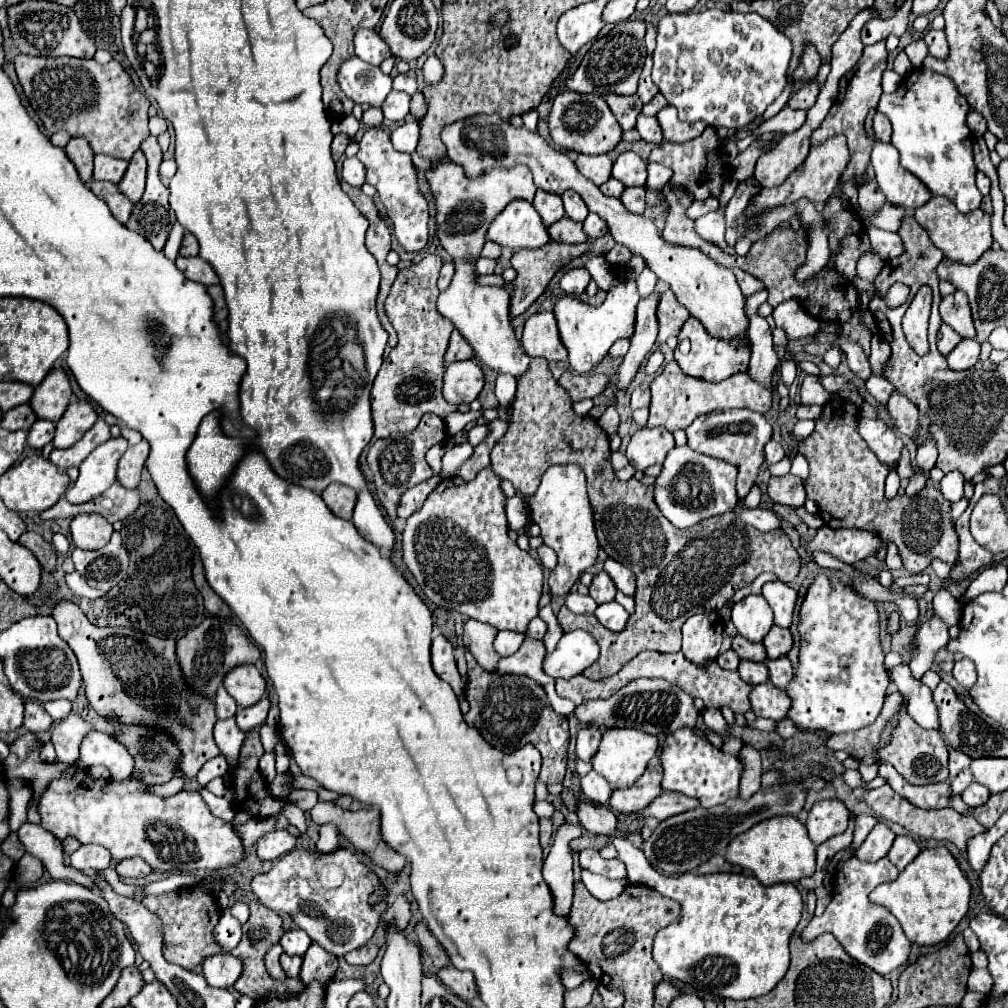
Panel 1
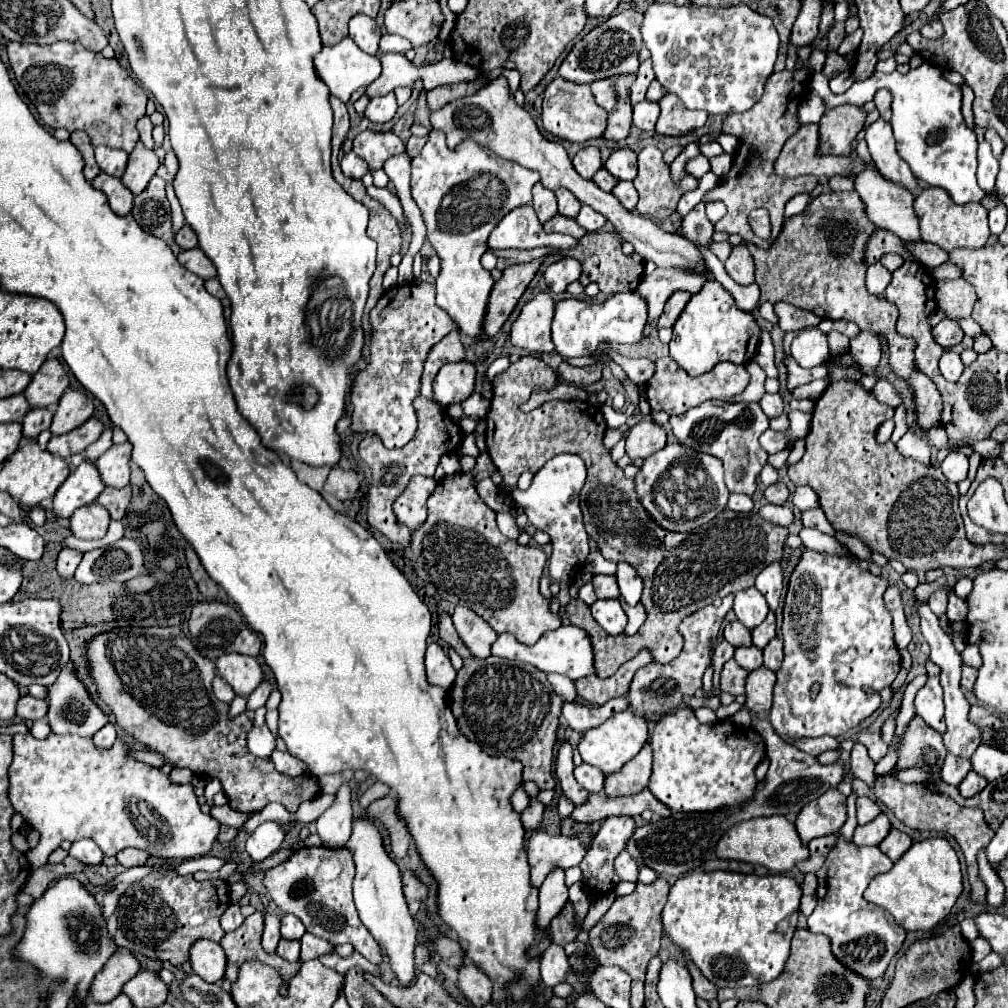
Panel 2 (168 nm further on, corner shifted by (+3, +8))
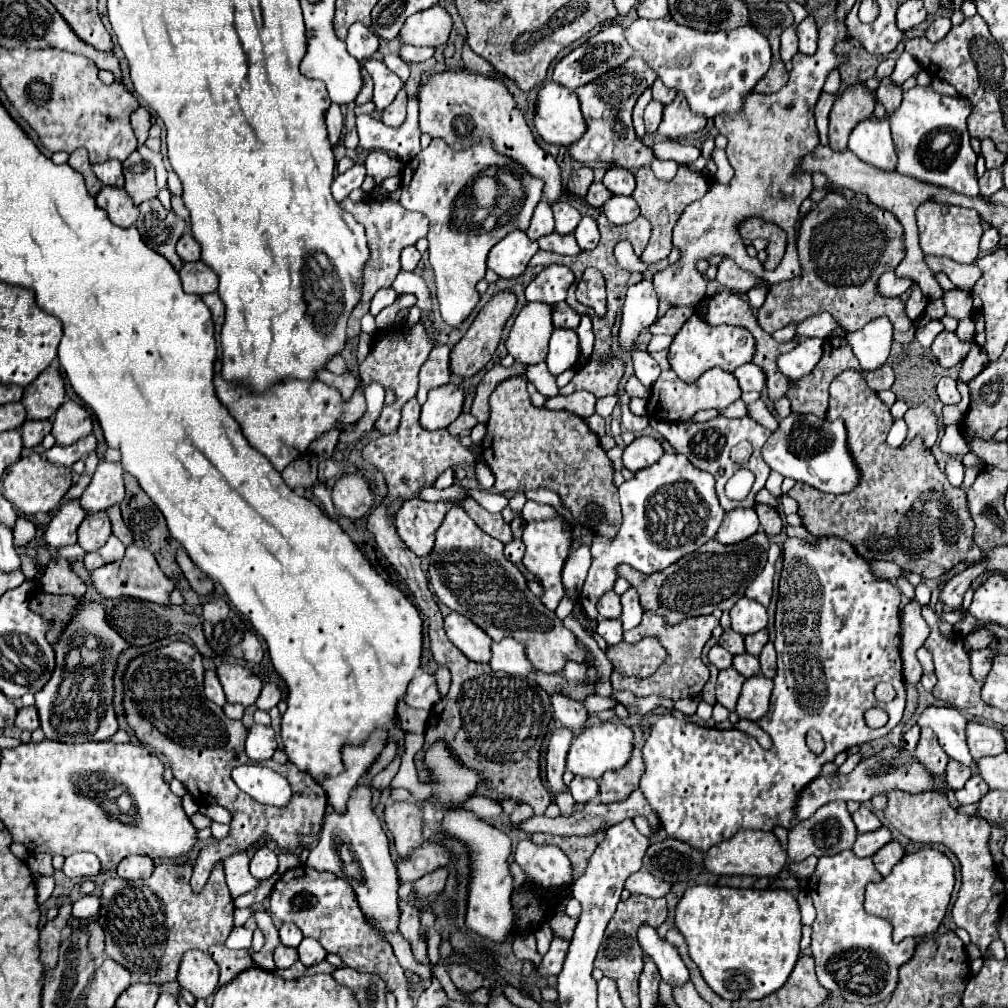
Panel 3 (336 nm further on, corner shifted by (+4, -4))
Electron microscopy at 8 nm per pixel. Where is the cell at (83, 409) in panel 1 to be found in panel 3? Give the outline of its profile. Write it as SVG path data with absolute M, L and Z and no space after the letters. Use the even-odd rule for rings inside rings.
M74 400L64 402L54 414L52 434L58 444L68 446L80 438L86 438L92 432L92 418L88 410Z

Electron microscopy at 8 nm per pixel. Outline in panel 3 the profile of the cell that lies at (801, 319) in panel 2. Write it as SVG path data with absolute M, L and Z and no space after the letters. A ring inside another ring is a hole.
M828 312L816 314L812 318L808 318L806 322L798 324L798 338L826 338L828 334L832 334L838 328L838 322L834 318L830 318Z

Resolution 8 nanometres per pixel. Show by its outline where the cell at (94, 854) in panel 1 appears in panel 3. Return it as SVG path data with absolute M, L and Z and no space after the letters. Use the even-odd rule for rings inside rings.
M82 852L80 854L72 854L72 856L66 856L62 872L68 878L96 876L100 872L100 860L94 854L82 854Z

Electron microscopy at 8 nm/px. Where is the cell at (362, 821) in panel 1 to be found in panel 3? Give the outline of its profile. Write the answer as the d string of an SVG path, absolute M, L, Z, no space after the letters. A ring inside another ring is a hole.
M392 802L384 810L384 822L394 836L394 846L400 858L408 856L414 848L422 844L424 822L420 806L410 802Z

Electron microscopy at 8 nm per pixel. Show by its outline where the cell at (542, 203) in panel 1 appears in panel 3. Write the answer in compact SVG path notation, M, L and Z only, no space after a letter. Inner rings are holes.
M542 200L536 210L534 210L534 216L532 216L532 222L526 230L528 238L530 240L538 240L546 234L552 234L554 232L554 218L552 218L552 208L546 200Z

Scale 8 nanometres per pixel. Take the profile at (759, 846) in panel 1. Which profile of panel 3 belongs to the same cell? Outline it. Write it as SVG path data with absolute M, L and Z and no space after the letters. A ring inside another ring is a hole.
M740 828L732 838L718 842L704 854L706 870L716 876L724 876L724 874L728 874L728 876L732 876L732 874L758 876L758 878L760 876L778 876L778 872L786 866L786 862L788 862L788 854L780 846L780 842L776 840L776 836L772 832L748 830L748 828Z

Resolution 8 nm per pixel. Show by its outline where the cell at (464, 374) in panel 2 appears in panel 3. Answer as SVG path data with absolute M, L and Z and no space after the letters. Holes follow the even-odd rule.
M448 382L446 386L434 388L422 406L420 426L428 430L448 428L462 414L462 402L464 390L458 384Z

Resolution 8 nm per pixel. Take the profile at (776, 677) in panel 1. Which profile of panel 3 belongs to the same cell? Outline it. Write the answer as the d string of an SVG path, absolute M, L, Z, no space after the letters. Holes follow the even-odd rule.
M768 642L762 648L762 654L758 658L760 658L760 672L766 678L774 678L776 676L776 650L774 650L774 644Z

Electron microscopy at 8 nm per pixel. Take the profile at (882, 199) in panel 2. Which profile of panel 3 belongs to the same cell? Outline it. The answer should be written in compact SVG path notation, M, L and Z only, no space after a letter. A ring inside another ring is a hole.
M926 256L926 264L934 272L944 272L960 290L972 290L972 286L982 278L982 270L976 264L958 264L950 258Z

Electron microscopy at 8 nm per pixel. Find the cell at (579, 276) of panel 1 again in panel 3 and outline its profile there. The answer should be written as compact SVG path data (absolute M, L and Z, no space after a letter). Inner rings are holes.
M552 264L548 268L544 268L528 286L526 286L526 300L534 302L546 302L550 306L562 302L566 298L566 292L570 288L570 284L574 282L574 274L570 268L560 266L560 264Z

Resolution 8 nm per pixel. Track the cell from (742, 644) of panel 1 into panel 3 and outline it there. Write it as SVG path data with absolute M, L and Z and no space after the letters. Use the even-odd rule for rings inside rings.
M732 628L722 632L722 638L718 644L722 648L726 648L730 654L742 654L744 652L744 638L738 632L734 632Z

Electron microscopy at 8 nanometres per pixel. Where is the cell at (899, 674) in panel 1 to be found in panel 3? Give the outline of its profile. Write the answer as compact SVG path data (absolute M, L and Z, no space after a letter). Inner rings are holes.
M930 706L922 712L918 726L932 728L940 740L940 746L950 758L970 768L976 766L976 760L972 758L966 746L966 718L962 716L962 712L954 708L946 708L946 706L940 706L940 708Z

